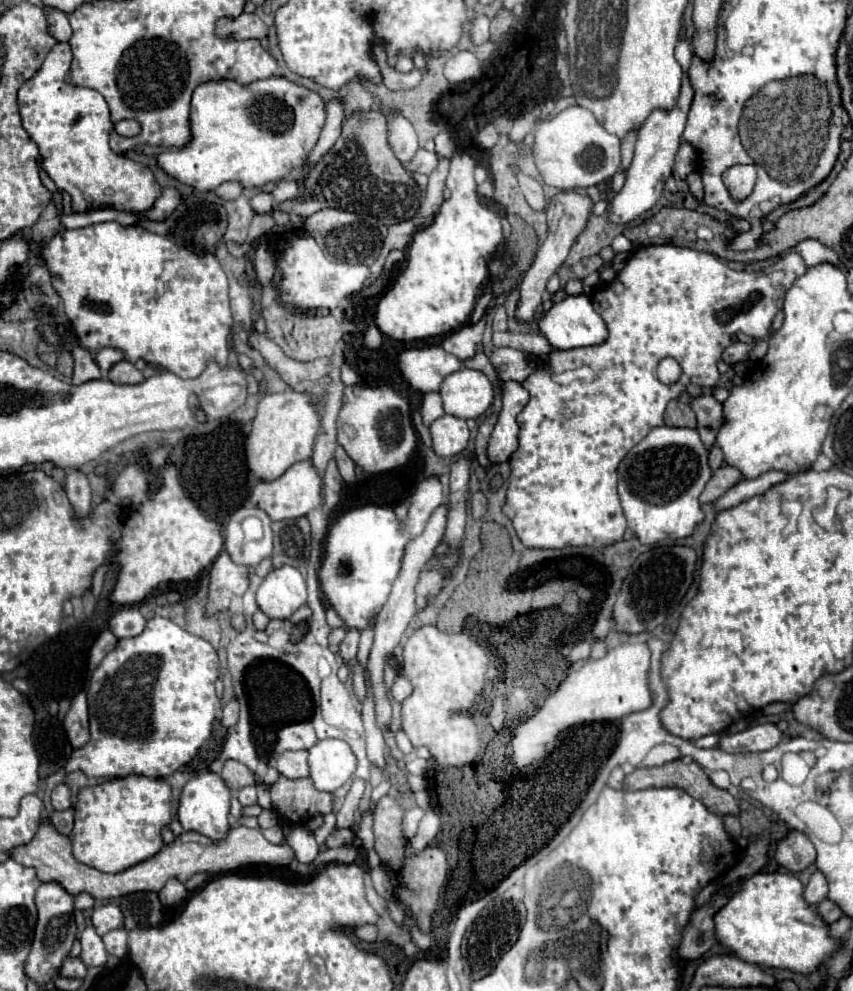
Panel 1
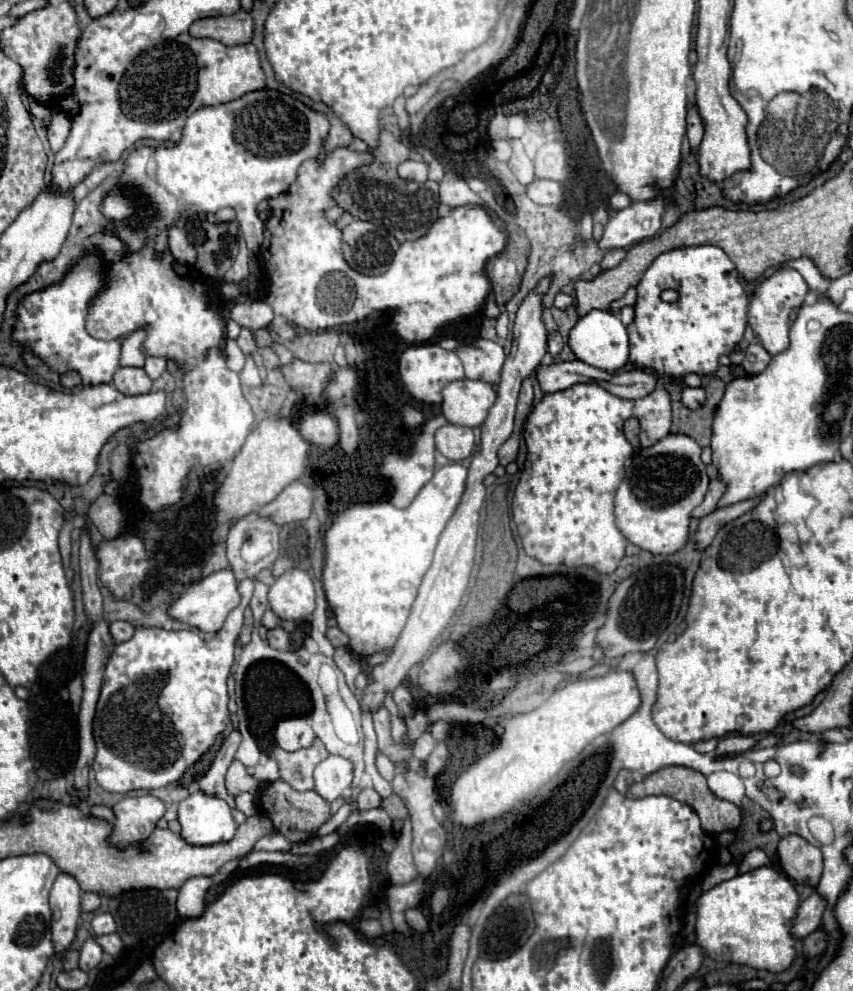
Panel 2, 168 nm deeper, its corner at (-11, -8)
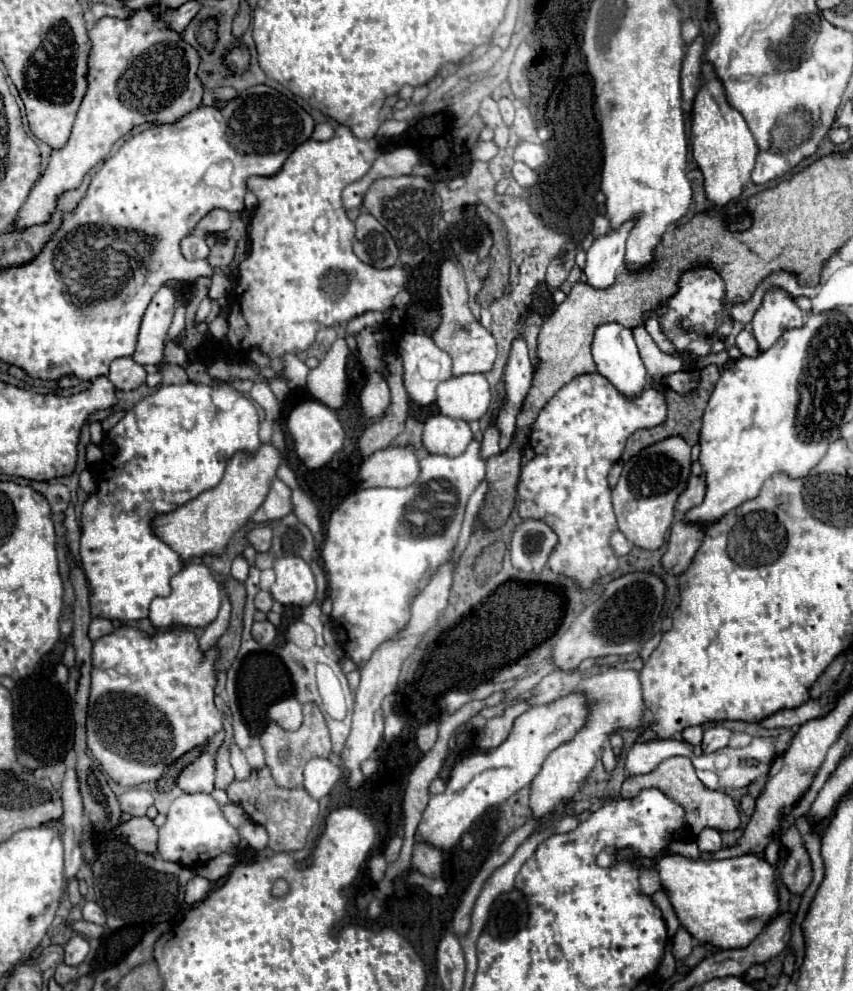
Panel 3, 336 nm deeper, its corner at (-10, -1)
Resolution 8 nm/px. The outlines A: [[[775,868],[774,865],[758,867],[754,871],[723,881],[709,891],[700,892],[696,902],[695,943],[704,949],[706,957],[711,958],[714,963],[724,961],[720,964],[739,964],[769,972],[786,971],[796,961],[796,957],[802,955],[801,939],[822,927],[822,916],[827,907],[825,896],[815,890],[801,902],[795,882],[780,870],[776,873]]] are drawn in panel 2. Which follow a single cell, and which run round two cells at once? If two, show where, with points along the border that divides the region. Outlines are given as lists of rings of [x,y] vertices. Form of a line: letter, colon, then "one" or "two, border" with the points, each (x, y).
A: two, border (801, 902), (792, 926), (792, 933), (800, 940)

